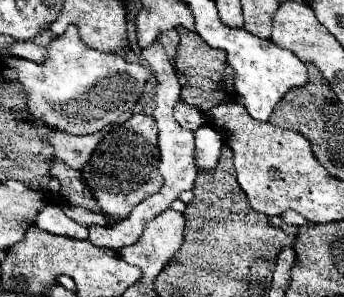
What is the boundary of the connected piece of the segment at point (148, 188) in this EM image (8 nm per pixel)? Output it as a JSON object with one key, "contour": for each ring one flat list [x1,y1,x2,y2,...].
{"contour":[[136,113,132,115,124,125,114,127,108,135,106,135,106,127,102,129,104,137,98,143,98,147,94,149,90,161,86,163,84,169,78,169,84,175,86,185,92,189,92,193,98,199,98,205,106,211,106,205,112,205,114,211,132,211,144,197,158,193,158,189,162,187,162,177,158,173,158,127,154,117,144,115,144,113]]}

